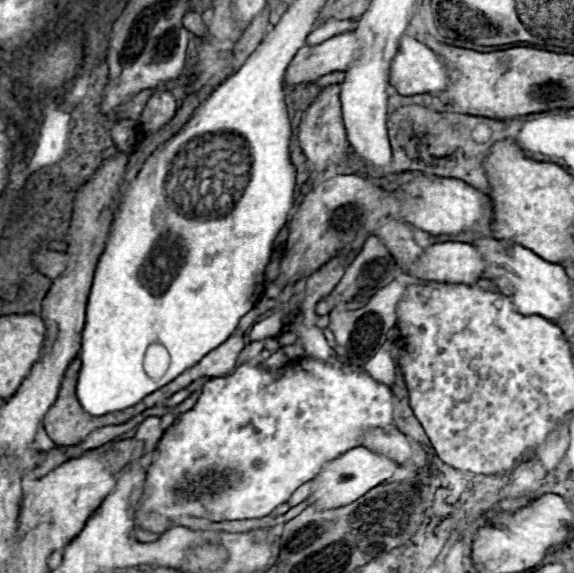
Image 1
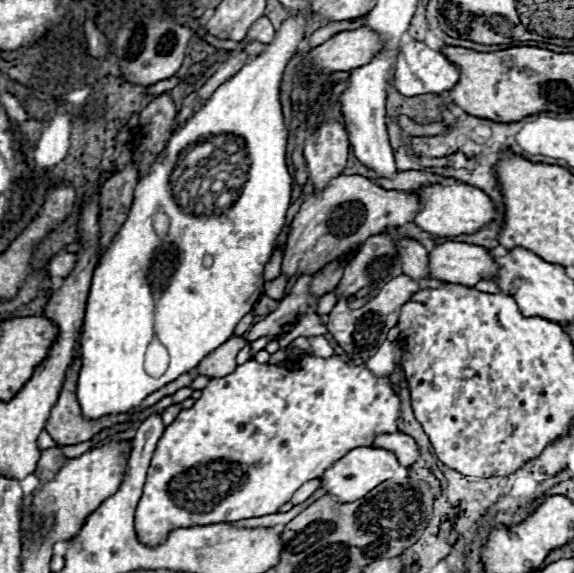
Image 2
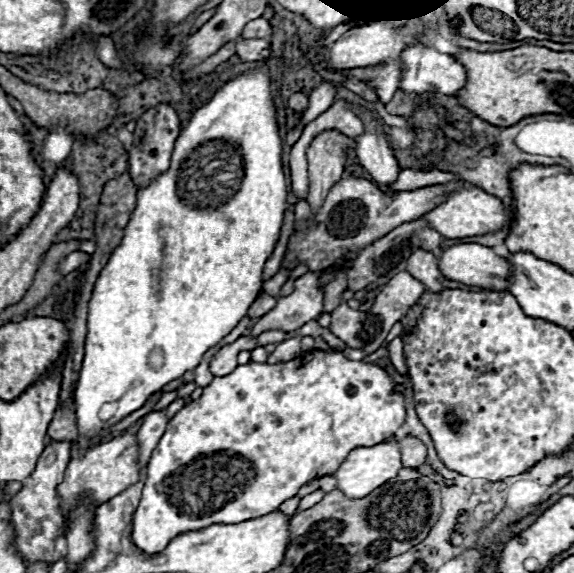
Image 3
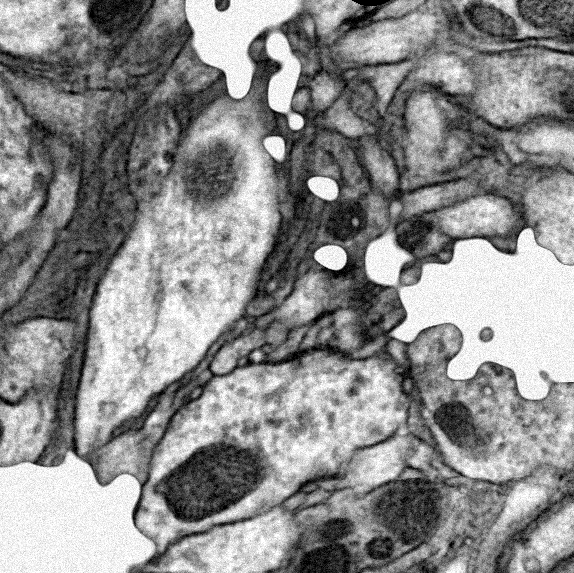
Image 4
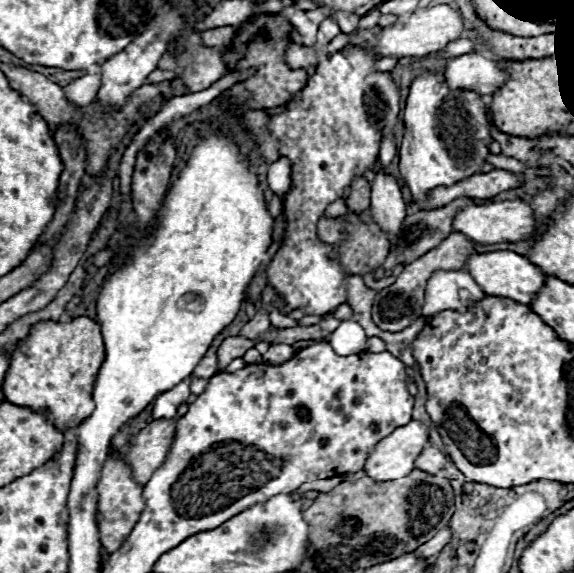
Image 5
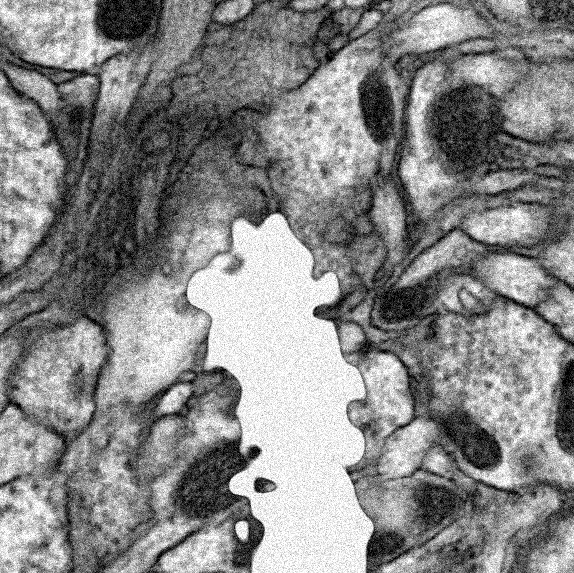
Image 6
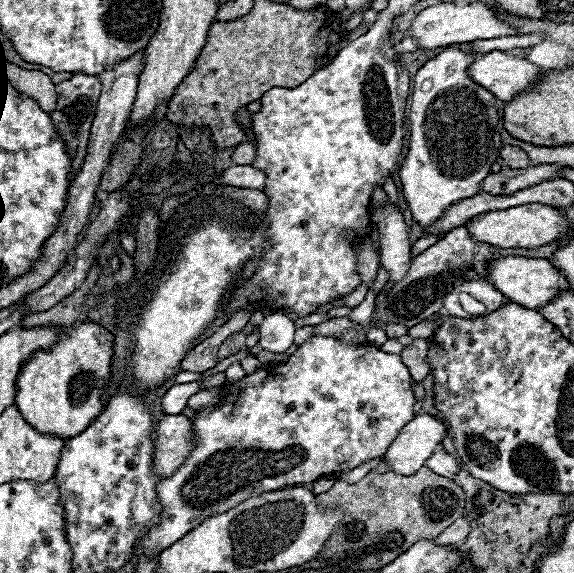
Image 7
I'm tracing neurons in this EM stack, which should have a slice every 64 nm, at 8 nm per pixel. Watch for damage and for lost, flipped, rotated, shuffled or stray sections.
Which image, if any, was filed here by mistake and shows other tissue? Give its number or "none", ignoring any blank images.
none

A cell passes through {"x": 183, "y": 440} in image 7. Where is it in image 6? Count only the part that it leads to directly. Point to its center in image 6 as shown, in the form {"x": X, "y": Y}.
{"x": 161, "y": 447}

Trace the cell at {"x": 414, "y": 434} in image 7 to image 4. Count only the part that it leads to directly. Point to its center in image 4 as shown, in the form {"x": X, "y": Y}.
{"x": 382, "y": 463}

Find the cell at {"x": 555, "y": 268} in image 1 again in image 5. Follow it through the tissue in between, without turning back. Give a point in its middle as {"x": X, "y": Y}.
{"x": 570, "y": 311}

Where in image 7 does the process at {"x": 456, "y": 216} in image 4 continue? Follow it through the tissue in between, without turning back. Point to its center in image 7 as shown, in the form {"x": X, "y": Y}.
{"x": 525, "y": 227}

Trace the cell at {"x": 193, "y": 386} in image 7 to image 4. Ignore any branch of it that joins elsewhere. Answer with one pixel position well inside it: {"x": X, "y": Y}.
{"x": 155, "y": 427}

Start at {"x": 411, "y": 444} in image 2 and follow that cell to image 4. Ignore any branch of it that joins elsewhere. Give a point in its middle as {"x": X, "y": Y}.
{"x": 420, "y": 456}

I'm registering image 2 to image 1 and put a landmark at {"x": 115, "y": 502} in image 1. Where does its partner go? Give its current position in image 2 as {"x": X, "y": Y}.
{"x": 115, "y": 502}

